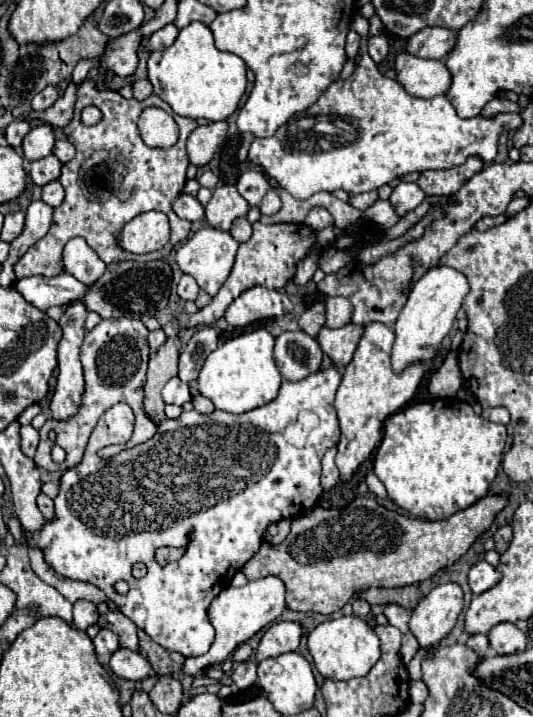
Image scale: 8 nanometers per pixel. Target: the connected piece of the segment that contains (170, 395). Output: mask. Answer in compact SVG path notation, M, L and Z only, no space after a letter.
M172 377L172 379L164 385L164 389L162 389L162 399L164 399L166 403L184 405L184 403L188 403L188 401L192 399L192 395L190 395L190 389L188 389L188 385L186 385L184 381L180 381L178 377Z

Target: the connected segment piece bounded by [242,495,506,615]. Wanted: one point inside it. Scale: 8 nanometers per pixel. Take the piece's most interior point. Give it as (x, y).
(331, 554)

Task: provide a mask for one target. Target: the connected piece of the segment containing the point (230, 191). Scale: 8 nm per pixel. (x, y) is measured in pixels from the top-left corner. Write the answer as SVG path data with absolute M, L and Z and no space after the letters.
M220 185L214 189L214 195L206 205L206 221L214 229L228 231L232 221L244 217L248 209L248 201L238 193L236 185Z

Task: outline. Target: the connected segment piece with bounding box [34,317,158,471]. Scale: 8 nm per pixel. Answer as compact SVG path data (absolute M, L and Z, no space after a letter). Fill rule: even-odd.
M130 317L102 319L92 331L88 331L88 335L84 337L82 355L80 355L82 367L84 367L84 381L86 381L86 389L84 389L84 395L82 395L80 409L68 421L56 421L56 419L48 419L46 421L46 425L40 429L40 445L36 449L34 463L38 467L48 469L48 471L58 471L58 469L64 471L64 469L70 469L72 465L78 465L82 461L88 437L90 437L92 429L96 427L96 421L106 411L106 407L110 407L110 405L114 405L118 401L126 401L132 407L135 417L134 433L132 433L132 437L130 437L130 441L126 445L111 445L101 449L98 452L99 457L108 460L120 453L120 451L124 451L124 449L130 449L134 445L140 445L140 443L152 439L158 427L144 413L144 407L142 407L142 385L134 385L130 389L130 387L124 387L124 383L126 381L130 383L130 379L118 379L118 377L146 377L148 355L150 355L148 329L146 329L146 325L142 321L136 321L136 319L130 319ZM50 429L56 431L56 437L58 437L56 441L48 439L48 431ZM56 443L66 451L66 461L64 463L54 463L52 457L50 457L50 449Z

